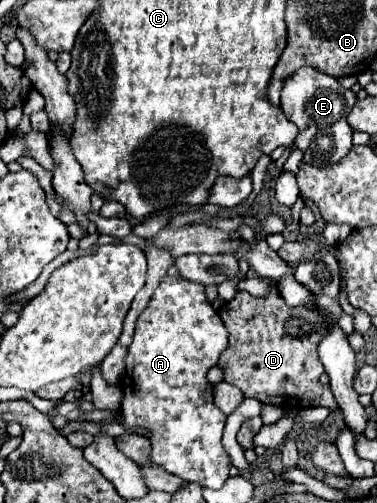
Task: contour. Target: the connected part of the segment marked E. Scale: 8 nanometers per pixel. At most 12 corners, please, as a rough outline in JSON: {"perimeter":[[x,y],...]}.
{"perimeter":[[301,68],[281,90],[305,164],[351,152],[357,96]]}

